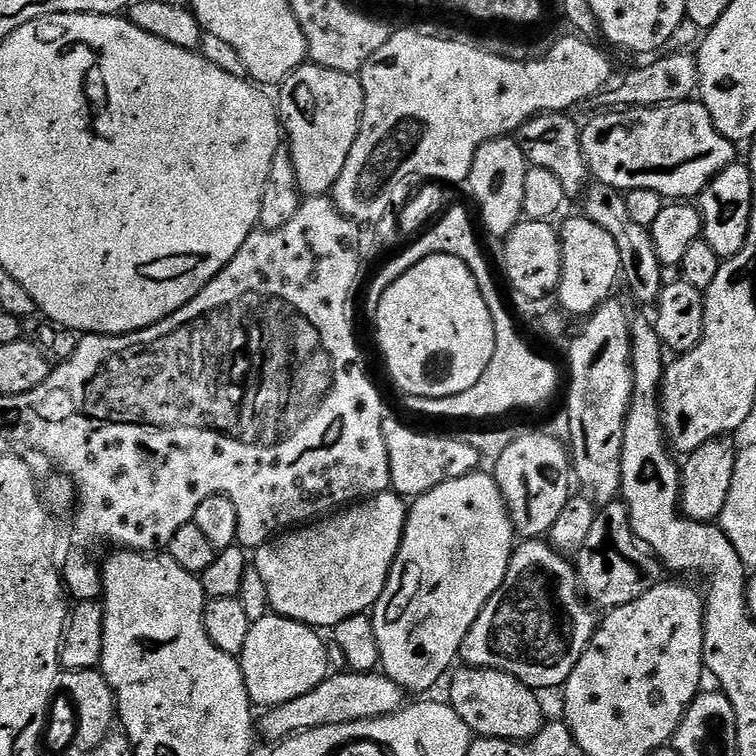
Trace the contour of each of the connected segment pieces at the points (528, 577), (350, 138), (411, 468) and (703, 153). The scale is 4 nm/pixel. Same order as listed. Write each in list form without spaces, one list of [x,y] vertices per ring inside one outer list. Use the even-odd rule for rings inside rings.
[[[528,538],[524,545],[517,547],[508,564],[506,578],[498,591],[486,602],[478,614],[474,626],[466,634],[460,647],[459,659],[465,665],[474,668],[497,668],[516,676],[526,687],[533,690],[540,688],[559,689],[570,678],[578,658],[590,646],[592,635],[598,627],[598,616],[591,612],[589,601],[582,595],[578,568],[565,553],[557,550],[551,543],[540,538]]]
[[[305,62],[279,85],[278,111],[286,138],[292,142],[290,155],[296,162],[296,180],[305,197],[328,196],[338,182],[364,113],[364,91],[353,73],[322,68]]]
[[[392,418],[382,422],[382,434],[386,438],[386,450],[390,458],[390,488],[398,496],[424,496],[430,490],[442,486],[442,482],[469,476],[481,467],[480,452],[462,438],[456,437],[455,440],[452,436],[431,436],[428,432],[415,432],[402,421]]]
[[[691,103],[660,104],[657,108],[625,107],[620,112],[604,112],[596,116],[582,132],[582,152],[586,164],[592,167],[595,179],[606,186],[619,188],[621,192],[656,192],[668,202],[684,202],[696,198],[700,191],[707,189],[712,179],[725,166],[737,159],[737,145],[729,140],[721,129],[712,122],[703,106],[691,108]]]

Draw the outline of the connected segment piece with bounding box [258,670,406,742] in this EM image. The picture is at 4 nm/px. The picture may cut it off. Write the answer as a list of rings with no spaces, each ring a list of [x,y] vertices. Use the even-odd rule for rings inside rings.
[[[337,671],[328,675],[314,690],[302,694],[302,698],[269,707],[265,711],[268,713],[261,720],[259,717],[258,732],[271,742],[283,742],[290,736],[322,726],[342,726],[359,720],[373,720],[400,711],[406,704],[404,696],[406,697],[405,689],[385,676],[383,671]]]

